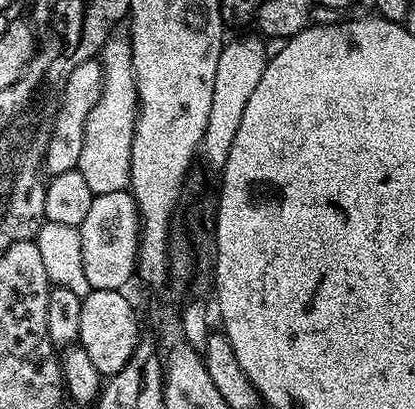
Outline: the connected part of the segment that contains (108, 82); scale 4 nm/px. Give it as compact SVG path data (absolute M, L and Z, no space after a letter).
M112 37L101 52L103 64L103 88L97 105L85 121L85 141L81 145L81 161L78 171L85 177L89 189L97 195L127 191L131 186L131 142L135 132L135 116L139 110L139 94L135 88L135 74L131 68L131 44L126 38Z

